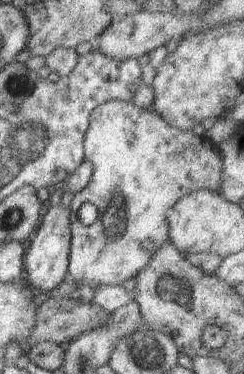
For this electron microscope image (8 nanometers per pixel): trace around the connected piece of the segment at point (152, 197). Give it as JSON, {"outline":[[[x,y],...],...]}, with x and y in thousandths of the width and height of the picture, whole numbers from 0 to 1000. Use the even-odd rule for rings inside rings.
{"outline":[[[447,267],[443,273],[402,281],[369,302],[369,326],[357,350],[344,361],[344,425],[381,444],[373,484],[348,505],[311,516],[287,545],[287,588],[295,607],[295,652],[287,660],[287,690],[279,703],[279,735],[299,741],[324,759],[324,770],[307,778],[307,794],[369,802],[377,773],[398,765],[443,765],[447,759],[492,762],[516,746],[545,741],[574,719],[598,717],[611,709],[615,679],[586,666],[586,655],[611,644],[627,666],[660,660],[693,639],[693,578],[705,572],[709,551],[730,532],[775,521],[779,516],[816,508],[869,508],[898,516],[910,500],[910,420],[893,390],[848,364],[807,361],[791,348],[746,348],[701,340],[676,321],[635,297],[557,283],[537,270],[508,273],[496,267]],[[340,543],[381,543],[402,553],[402,575],[381,596],[344,602],[316,578],[316,564]]]}

